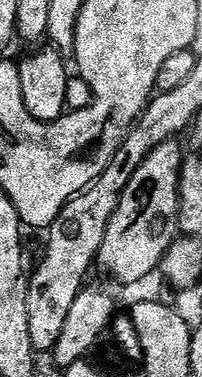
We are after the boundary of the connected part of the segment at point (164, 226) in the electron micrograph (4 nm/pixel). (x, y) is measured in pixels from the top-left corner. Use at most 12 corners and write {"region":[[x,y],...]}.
{"region":[[176,140],[134,170],[98,264],[120,284],[156,272],[180,218]]}

